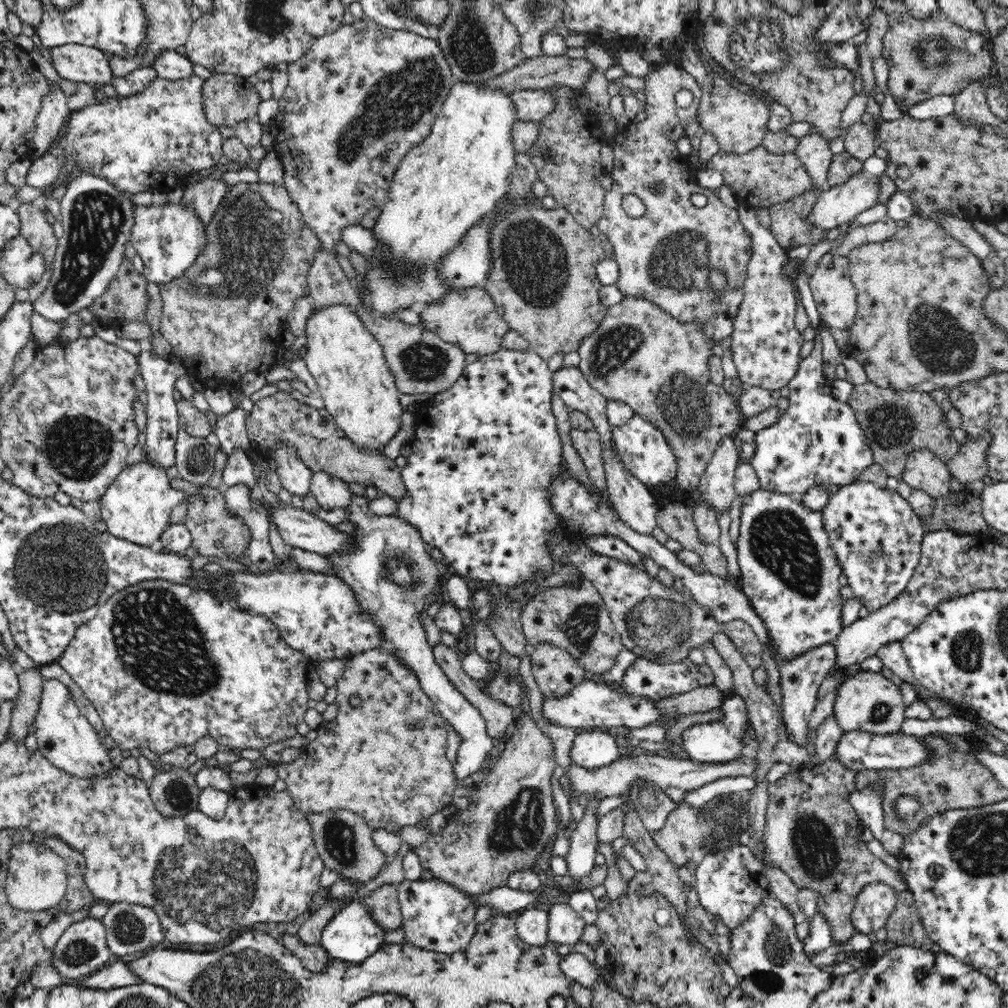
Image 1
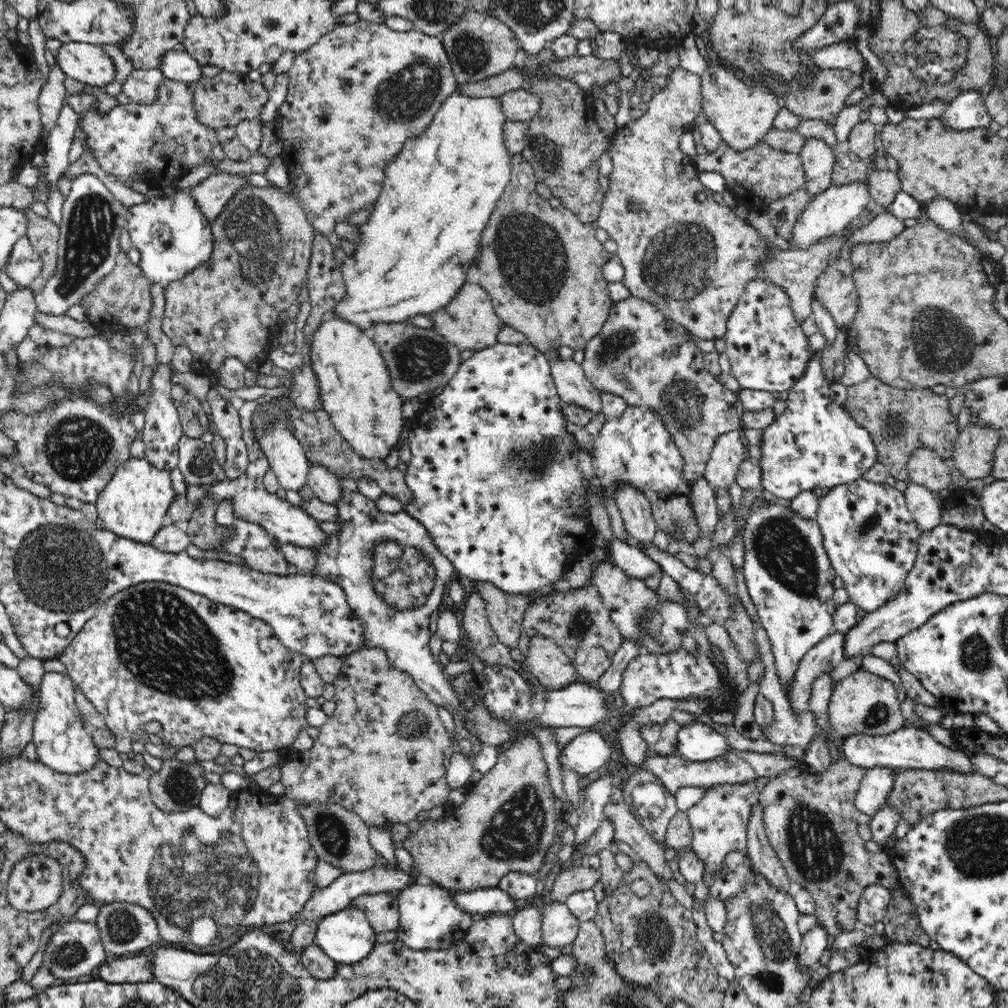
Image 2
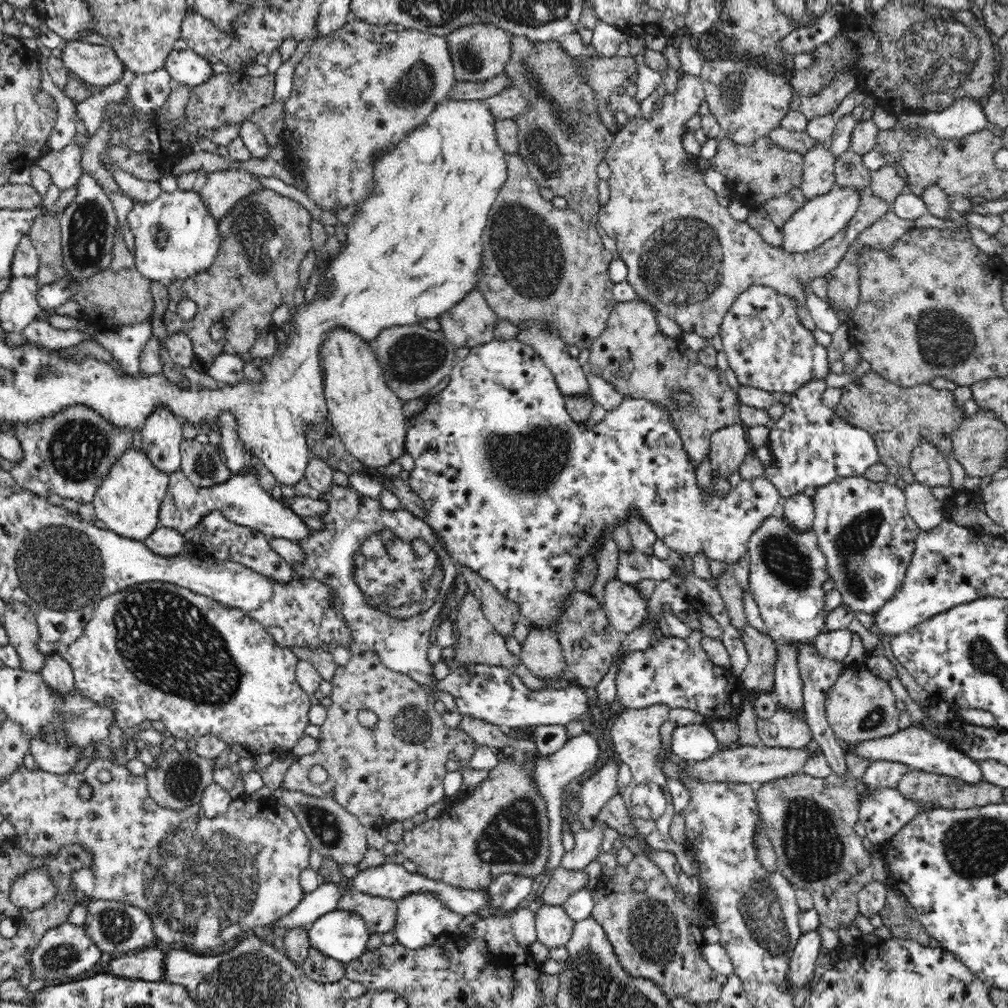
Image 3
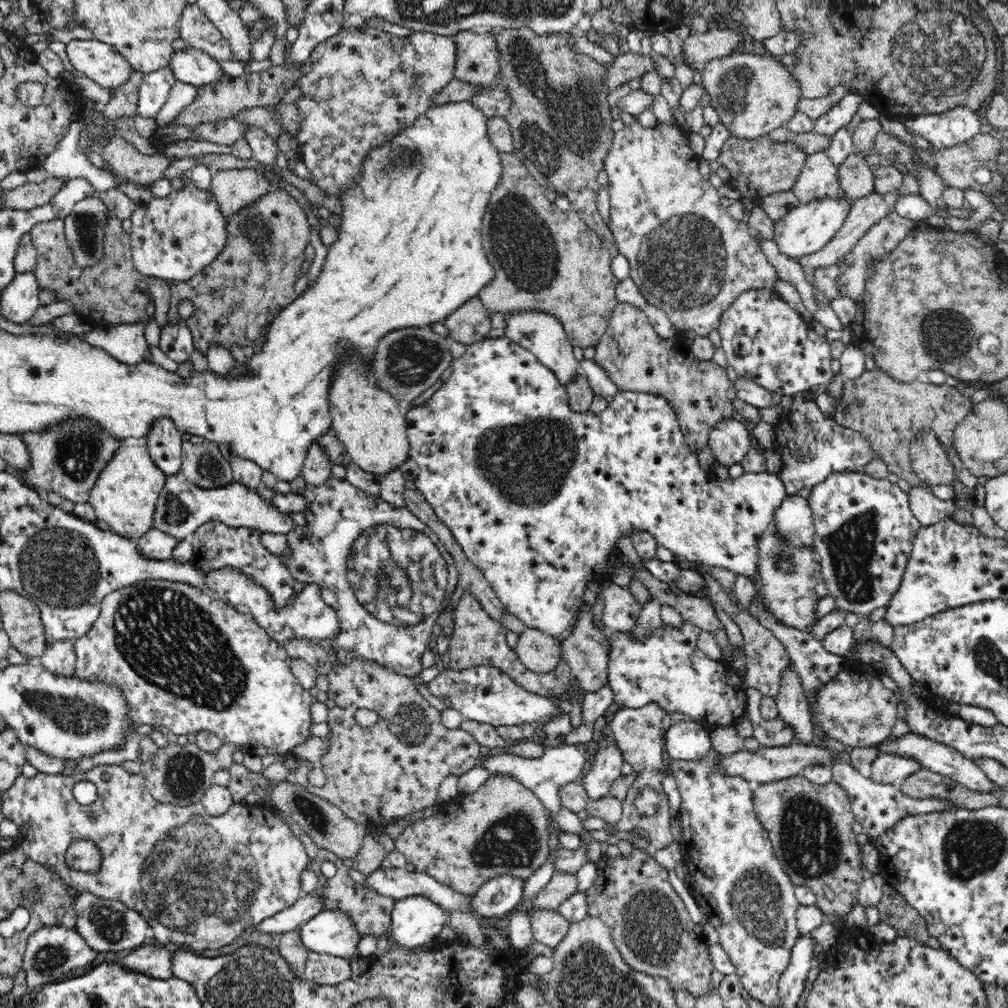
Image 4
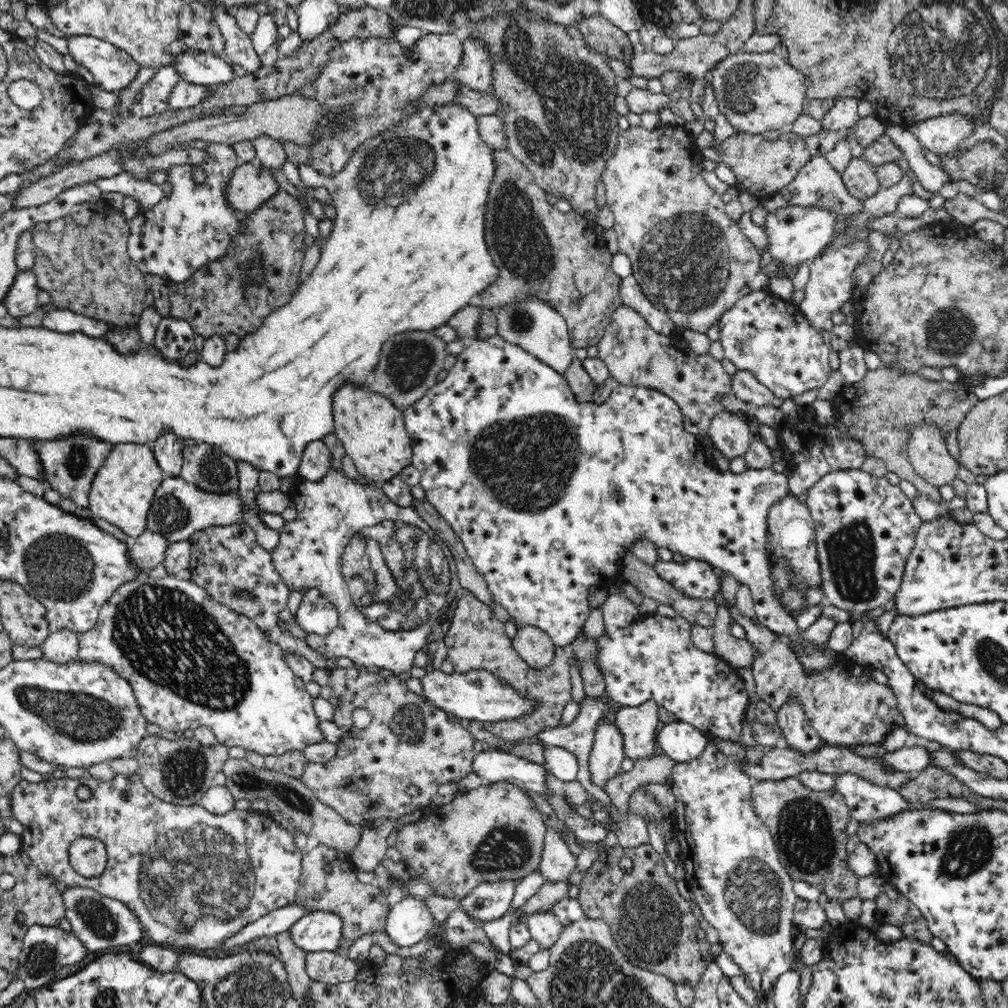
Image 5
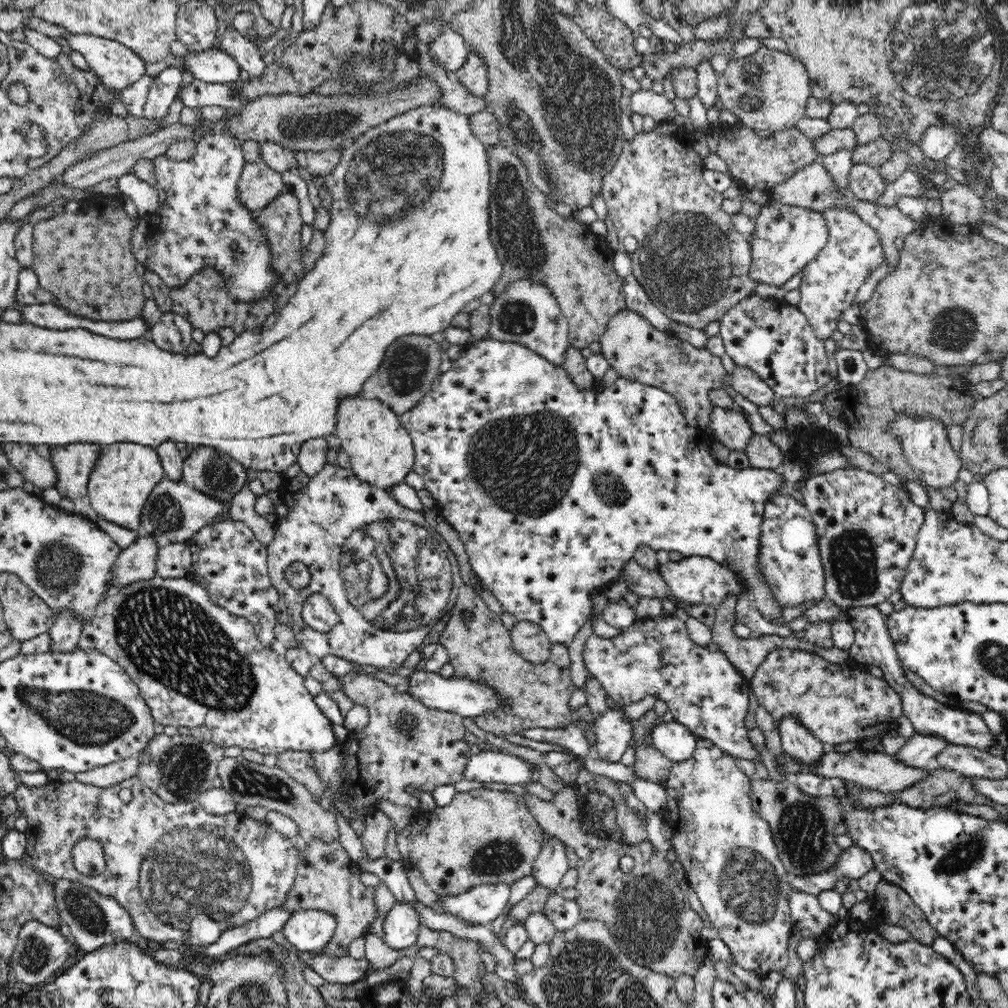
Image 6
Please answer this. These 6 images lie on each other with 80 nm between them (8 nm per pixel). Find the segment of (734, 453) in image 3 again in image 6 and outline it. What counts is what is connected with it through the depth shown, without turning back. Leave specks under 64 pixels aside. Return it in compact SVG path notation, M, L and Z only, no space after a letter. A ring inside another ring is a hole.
M715 407L709 424L716 440L730 452L741 453L750 442L753 431L742 413Z

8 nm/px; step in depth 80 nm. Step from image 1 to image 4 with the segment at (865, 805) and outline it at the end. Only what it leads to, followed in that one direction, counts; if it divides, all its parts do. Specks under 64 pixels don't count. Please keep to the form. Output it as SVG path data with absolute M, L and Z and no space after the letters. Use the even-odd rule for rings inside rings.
M880 754L867 770L867 778L875 783L894 785L902 779L921 770L921 765L912 759L898 757L898 755Z

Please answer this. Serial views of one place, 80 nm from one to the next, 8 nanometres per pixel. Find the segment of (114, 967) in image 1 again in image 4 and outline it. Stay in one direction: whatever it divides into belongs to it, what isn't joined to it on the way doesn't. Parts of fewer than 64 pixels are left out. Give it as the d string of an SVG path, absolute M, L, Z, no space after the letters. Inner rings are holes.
M142 945L116 962L125 970L144 974L151 978L170 980L172 978L172 949L154 945Z

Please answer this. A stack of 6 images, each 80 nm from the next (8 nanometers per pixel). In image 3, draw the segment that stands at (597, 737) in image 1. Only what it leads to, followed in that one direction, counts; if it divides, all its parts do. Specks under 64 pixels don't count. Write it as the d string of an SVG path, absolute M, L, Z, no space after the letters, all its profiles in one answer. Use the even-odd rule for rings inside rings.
M584 732L580 736L576 736L576 738L568 739L560 750L557 750L549 757L538 756L534 779L540 794L545 798L549 814L548 832L550 848L548 864L546 865L547 869L559 867L561 858L565 854L561 843L562 822L564 820L564 816L560 813L562 812L562 800L559 796L561 790L569 781L575 782L582 774L590 772L592 768L595 768L596 761L600 758L601 754L602 751L598 745L597 736Z

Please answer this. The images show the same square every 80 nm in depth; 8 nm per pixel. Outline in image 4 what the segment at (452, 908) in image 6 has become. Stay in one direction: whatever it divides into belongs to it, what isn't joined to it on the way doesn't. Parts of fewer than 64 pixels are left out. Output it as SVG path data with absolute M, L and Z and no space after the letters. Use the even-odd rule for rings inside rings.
M507 874L486 881L475 892L471 911L485 920L507 917L523 898L525 882L522 878Z

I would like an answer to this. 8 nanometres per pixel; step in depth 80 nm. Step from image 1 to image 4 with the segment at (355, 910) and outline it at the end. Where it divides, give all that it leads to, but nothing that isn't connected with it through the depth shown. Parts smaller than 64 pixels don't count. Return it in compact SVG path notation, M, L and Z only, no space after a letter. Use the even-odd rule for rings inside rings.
M324 909L299 928L303 945L309 950L320 954L326 953L344 959L354 959L358 955L358 943L364 934L358 932L357 926L344 911Z

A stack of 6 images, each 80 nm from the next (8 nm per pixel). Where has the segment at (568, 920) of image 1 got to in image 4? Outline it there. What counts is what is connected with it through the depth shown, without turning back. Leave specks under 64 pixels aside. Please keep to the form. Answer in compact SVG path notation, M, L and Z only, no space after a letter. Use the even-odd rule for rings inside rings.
M531 910L531 925L533 937L537 942L542 942L554 948L566 936L570 921L566 920L557 910Z

